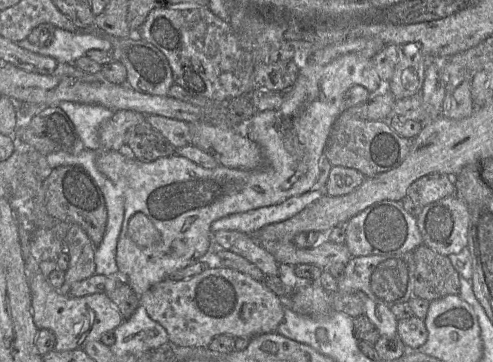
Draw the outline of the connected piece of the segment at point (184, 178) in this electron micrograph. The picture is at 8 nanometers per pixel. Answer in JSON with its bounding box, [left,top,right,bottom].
[95,53,384,296]

